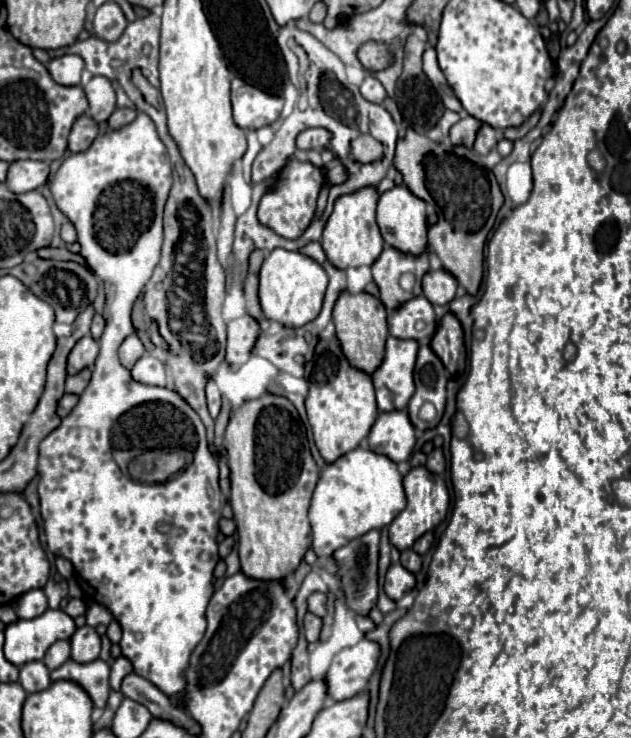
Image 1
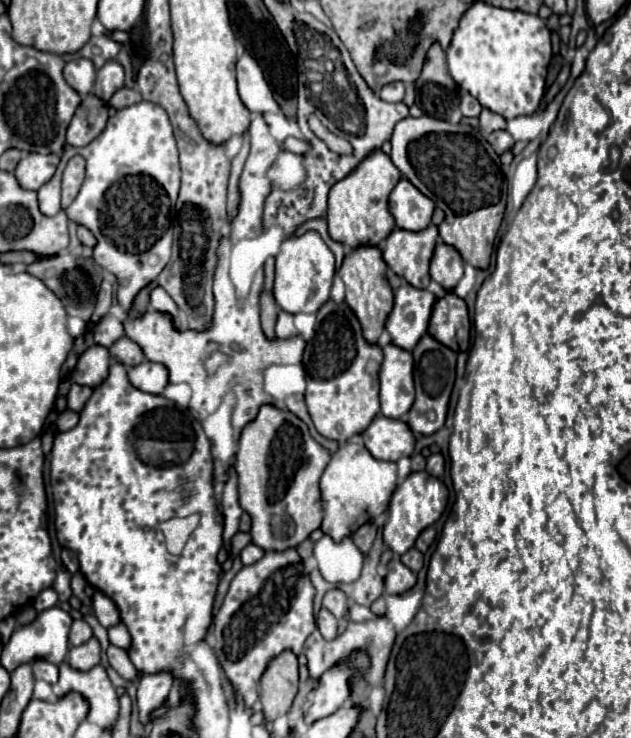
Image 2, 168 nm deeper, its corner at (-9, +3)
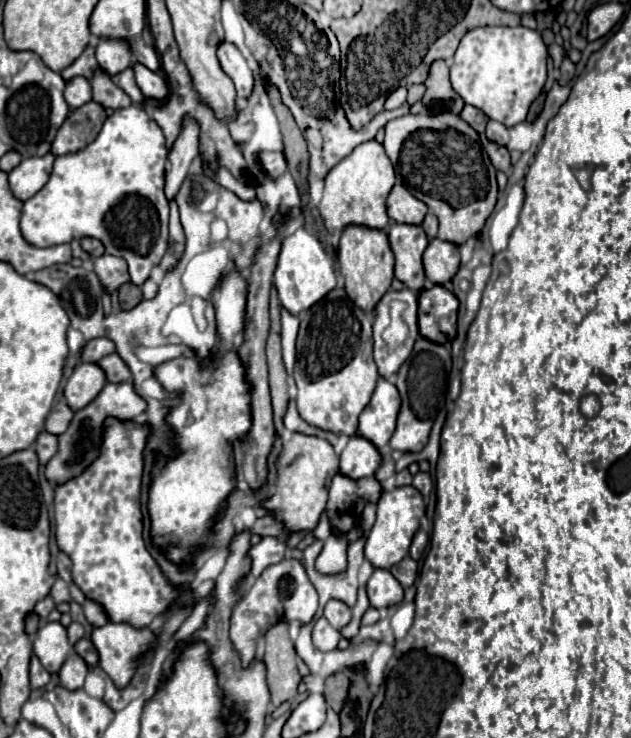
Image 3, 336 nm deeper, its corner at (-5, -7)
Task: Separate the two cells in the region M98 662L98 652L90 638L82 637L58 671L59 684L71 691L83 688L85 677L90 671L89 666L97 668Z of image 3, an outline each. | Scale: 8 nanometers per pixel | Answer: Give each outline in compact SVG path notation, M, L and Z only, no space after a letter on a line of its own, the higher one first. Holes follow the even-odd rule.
M82 637L73 649L78 655L81 655L81 658L85 659L85 662L91 668L98 667L98 652L95 650L93 643L90 642L90 638Z
M72 649L65 663L58 671L59 684L71 691L83 688L85 677L87 677L87 673L90 671L89 666L85 659L81 658L81 655L78 655Z

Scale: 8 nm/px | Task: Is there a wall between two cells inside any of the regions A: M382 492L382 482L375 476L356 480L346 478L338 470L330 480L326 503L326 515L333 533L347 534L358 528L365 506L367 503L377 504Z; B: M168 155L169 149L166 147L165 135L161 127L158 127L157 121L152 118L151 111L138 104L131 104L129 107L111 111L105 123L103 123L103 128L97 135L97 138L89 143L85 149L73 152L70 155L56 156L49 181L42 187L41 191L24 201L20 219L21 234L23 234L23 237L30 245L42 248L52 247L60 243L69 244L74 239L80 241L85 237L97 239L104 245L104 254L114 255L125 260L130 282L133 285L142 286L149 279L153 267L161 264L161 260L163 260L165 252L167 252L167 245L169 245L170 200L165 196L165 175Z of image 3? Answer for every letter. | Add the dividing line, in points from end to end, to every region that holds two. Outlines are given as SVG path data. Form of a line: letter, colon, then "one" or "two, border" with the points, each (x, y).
A: one
B: one

